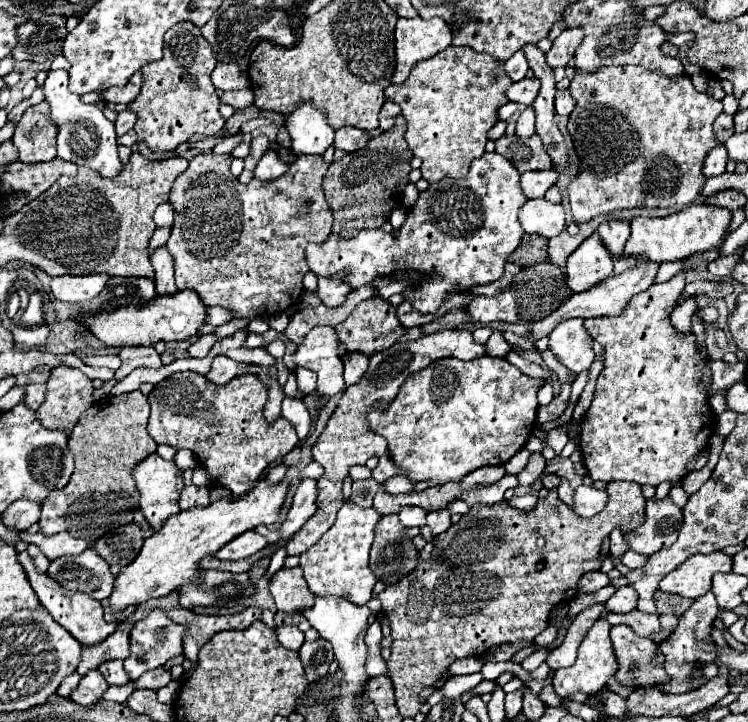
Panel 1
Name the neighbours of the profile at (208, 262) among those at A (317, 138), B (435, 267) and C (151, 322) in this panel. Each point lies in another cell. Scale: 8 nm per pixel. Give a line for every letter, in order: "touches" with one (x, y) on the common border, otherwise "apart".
A: touches (310, 153)
B: touches (307, 245)
C: touches (196, 293)

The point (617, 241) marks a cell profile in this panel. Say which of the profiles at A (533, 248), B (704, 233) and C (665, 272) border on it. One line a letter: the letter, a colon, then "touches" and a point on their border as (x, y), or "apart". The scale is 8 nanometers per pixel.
A: apart
B: touches (627, 239)
C: apart

